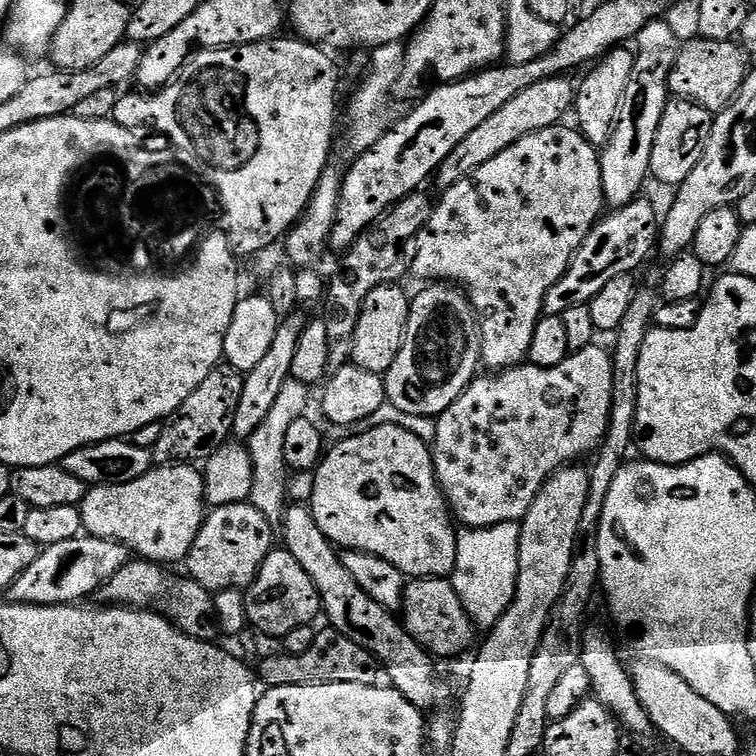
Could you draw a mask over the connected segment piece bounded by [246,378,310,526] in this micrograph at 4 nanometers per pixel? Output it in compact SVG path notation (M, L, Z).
M291 378L287 380L278 393L274 406L270 406L270 414L262 418L260 425L246 440L250 458L253 459L253 490L250 503L258 510L262 510L262 514L266 514L266 518L274 526L283 525L284 514L290 507L288 501L290 469L284 457L286 433L290 431L290 426L294 422L298 422L307 413L304 411L308 408L308 392L310 392L309 385Z

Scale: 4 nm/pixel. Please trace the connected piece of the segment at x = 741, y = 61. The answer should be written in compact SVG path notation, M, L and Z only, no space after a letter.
M695 38L681 47L674 70L668 79L668 90L673 97L681 100L692 100L701 104L707 112L721 112L727 108L740 88L744 85L744 77L750 71L750 61L739 43L730 40L705 40Z

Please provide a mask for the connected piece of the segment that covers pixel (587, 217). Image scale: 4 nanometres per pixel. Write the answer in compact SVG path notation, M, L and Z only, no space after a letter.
M562 127L519 138L502 154L494 154L486 166L478 166L465 180L443 189L444 197L435 201L432 217L414 241L416 257L411 257L411 271L413 268L424 282L451 282L467 292L480 326L480 358L488 370L518 368L527 361L534 326L544 315L546 294L566 274L580 244L606 208L600 152L575 127Z

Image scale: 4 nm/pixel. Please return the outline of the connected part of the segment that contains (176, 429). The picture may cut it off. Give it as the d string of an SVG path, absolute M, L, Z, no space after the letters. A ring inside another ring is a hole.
M227 362L217 366L204 379L202 386L198 386L198 390L194 390L194 394L182 402L180 411L159 429L160 437L156 445L150 448L155 463L163 466L177 462L205 462L224 444L229 443L236 426L238 402L242 402L243 385L244 376L239 370Z

